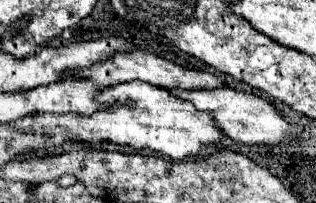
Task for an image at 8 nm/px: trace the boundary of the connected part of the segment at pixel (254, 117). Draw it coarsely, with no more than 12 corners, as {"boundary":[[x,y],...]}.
{"boundary":[[220,85],[168,89],[214,117],[236,143],[292,139],[268,101]]}

